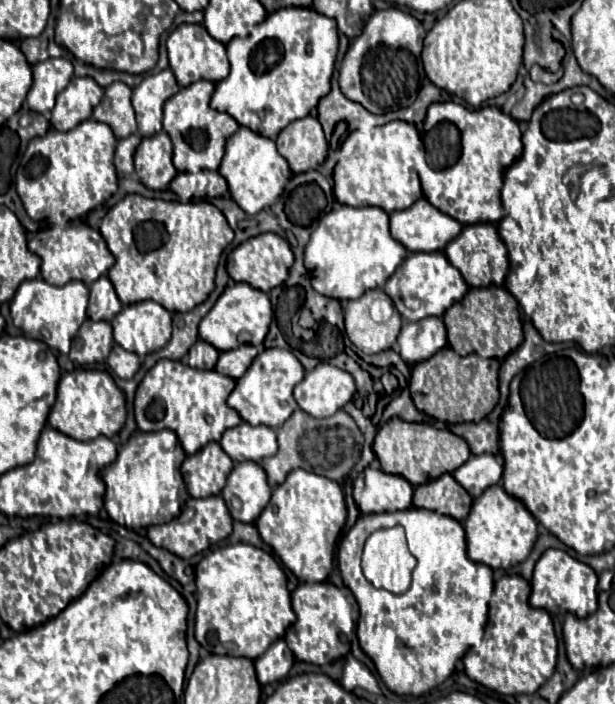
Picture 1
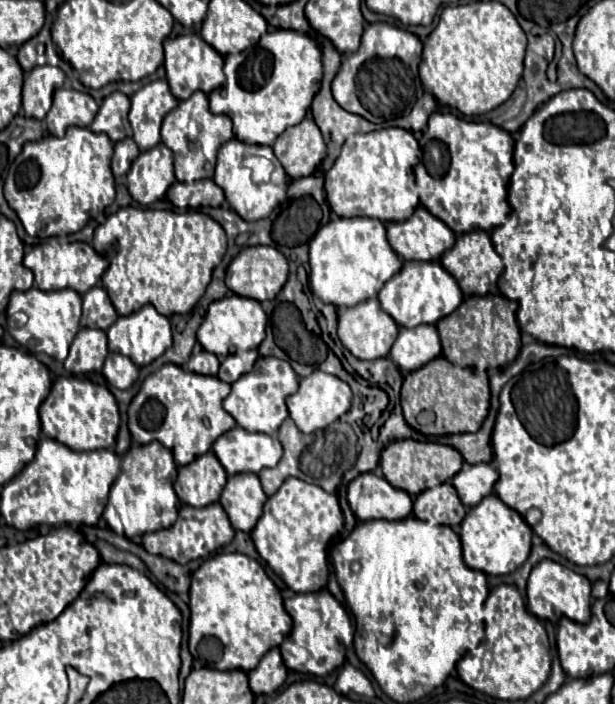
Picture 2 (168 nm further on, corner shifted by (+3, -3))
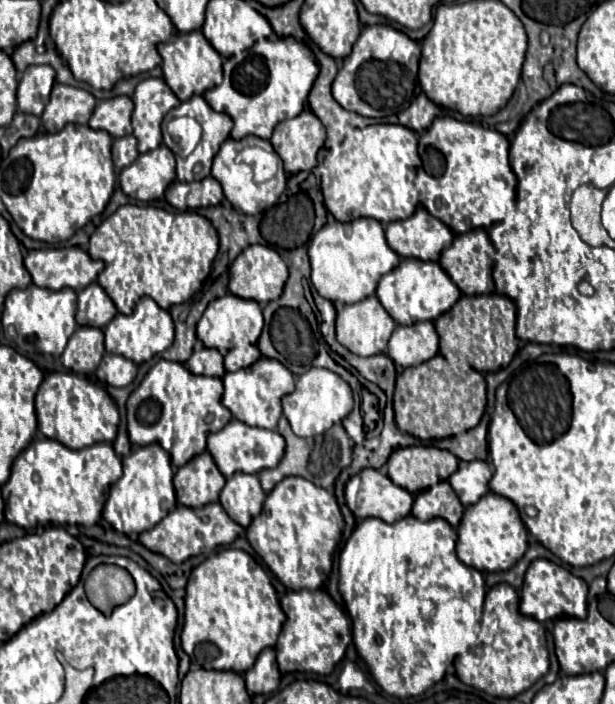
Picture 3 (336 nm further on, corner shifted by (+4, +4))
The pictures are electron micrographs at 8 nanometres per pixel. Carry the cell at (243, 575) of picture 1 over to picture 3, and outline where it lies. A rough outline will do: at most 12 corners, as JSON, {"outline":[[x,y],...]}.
{"outline":[[224,548],[186,586],[180,642],[244,674],[286,620],[264,568]]}

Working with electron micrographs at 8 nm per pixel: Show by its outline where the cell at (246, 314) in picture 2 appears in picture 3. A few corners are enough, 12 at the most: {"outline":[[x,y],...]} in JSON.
{"outline":[[226,294],[196,326],[206,348],[226,354],[256,344],[264,320],[258,302]]}

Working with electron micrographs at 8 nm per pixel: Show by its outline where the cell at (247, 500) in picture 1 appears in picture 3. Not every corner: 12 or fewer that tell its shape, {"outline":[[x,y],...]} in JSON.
{"outline":[[236,472],[220,504],[240,526],[260,514],[264,490],[256,474]]}

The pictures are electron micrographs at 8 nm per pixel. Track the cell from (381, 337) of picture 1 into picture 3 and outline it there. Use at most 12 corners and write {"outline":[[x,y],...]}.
{"outline":[[376,296],[342,306],[338,342],[358,356],[386,352],[396,322]]}

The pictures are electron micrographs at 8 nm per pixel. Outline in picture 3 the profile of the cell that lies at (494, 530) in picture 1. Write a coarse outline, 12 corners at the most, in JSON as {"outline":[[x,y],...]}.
{"outline":[[494,492],[466,506],[458,558],[480,572],[508,570],[528,532]]}

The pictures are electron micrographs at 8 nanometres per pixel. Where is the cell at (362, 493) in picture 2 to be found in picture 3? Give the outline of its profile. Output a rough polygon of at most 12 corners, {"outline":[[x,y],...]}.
{"outline":[[366,468],[348,481],[345,500],[360,520],[394,522],[414,496]]}

